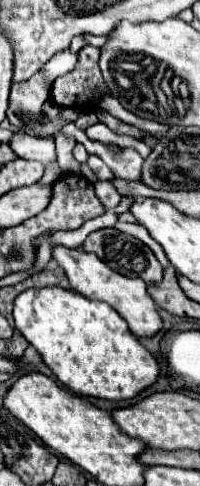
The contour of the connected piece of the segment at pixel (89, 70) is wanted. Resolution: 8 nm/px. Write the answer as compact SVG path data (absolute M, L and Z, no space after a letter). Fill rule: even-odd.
M85 45L77 53L75 69L55 79L51 89L51 99L59 107L75 107L79 111L87 111L97 91L107 93L97 61L99 61L99 49Z

